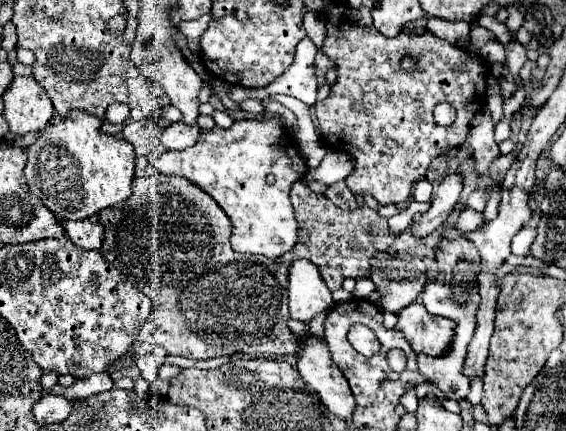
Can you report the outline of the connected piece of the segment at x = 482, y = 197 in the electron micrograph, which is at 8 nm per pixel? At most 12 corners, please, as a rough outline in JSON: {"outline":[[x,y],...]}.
{"outline":[[472,192],[464,208],[482,212],[486,206],[486,192]]}

